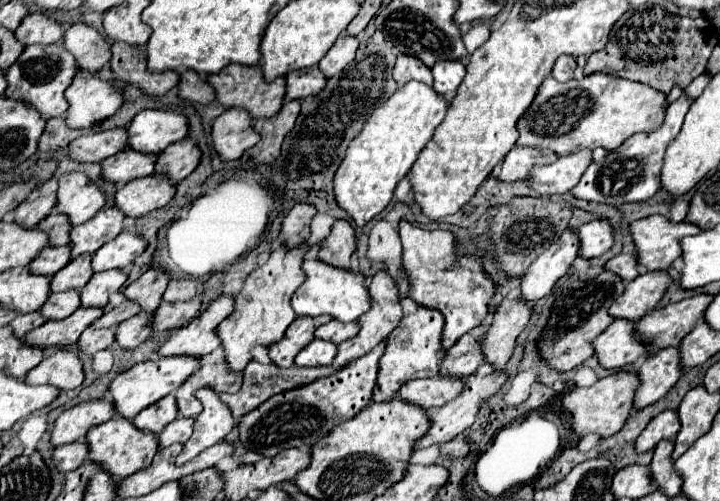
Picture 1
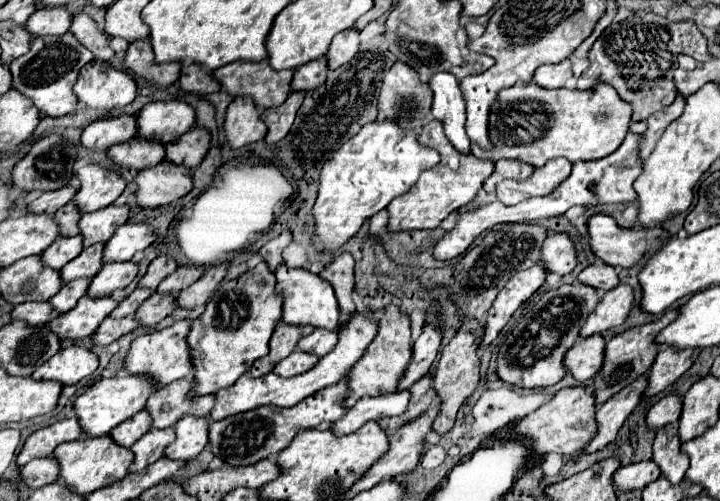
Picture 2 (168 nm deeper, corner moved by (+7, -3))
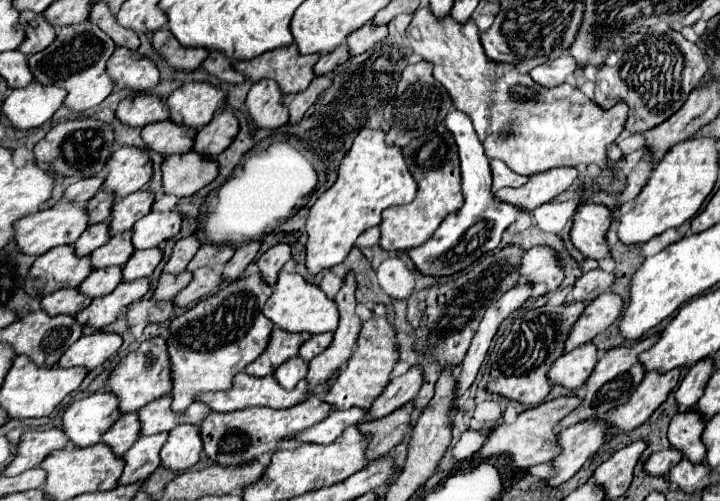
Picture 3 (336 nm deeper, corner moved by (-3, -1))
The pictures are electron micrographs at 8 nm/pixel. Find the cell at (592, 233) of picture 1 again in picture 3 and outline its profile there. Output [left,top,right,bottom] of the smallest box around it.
[520,246,564,290]

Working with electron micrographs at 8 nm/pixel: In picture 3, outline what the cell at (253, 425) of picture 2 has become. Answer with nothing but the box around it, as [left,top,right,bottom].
[200,396,334,466]

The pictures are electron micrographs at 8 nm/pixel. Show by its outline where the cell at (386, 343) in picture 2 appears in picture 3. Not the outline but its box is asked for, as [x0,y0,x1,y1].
[324,304,400,410]

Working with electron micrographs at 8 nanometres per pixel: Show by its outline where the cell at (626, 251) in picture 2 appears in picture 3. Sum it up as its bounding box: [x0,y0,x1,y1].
[572,202,612,260]

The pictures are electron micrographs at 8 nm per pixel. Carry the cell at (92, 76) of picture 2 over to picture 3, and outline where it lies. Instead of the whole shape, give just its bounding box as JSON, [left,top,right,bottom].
[106,48,160,92]

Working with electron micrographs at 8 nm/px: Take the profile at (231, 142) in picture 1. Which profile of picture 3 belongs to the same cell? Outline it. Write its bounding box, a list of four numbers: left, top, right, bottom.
[246,80,288,130]

